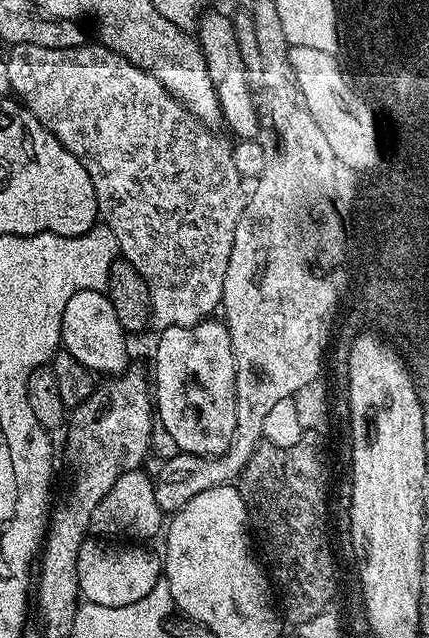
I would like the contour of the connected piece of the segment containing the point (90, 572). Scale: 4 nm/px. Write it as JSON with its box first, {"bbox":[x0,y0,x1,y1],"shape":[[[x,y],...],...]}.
{"bbox":[79,536,163,608],"shape":[[[105,536],[86,538],[83,548],[79,548],[79,588],[82,599],[103,604],[107,608],[119,608],[135,604],[137,599],[149,594],[153,584],[163,576],[163,558],[160,553],[153,555],[145,546],[148,545],[122,544]]]}

